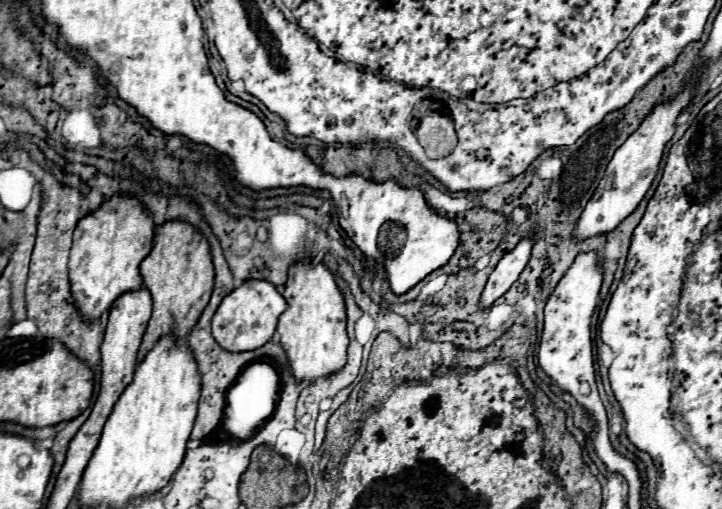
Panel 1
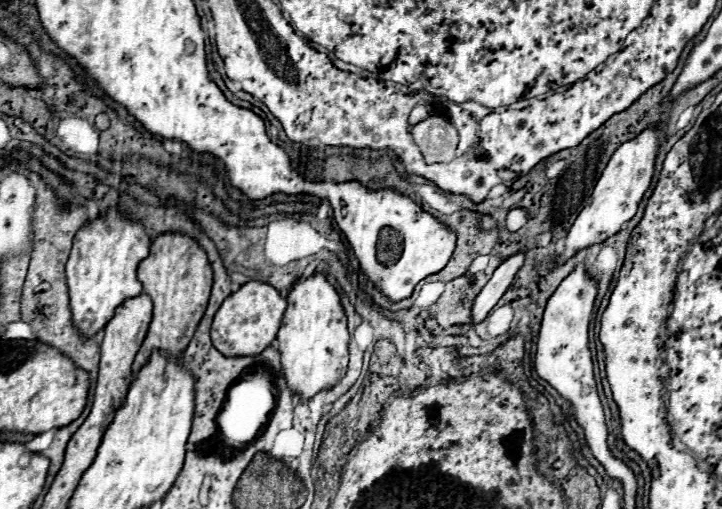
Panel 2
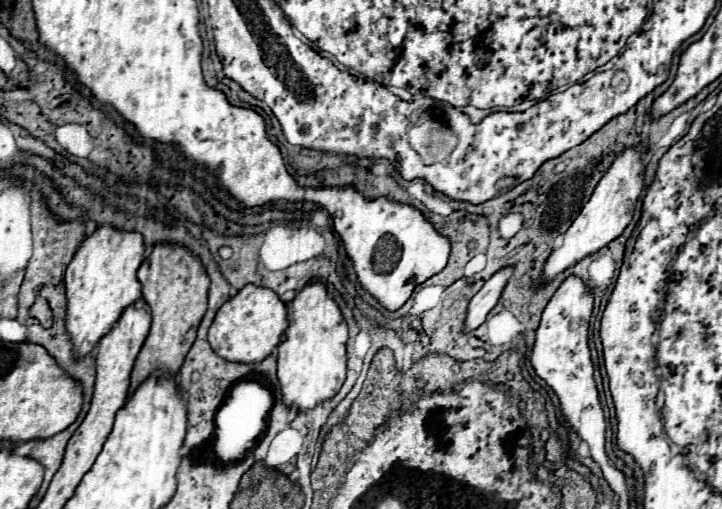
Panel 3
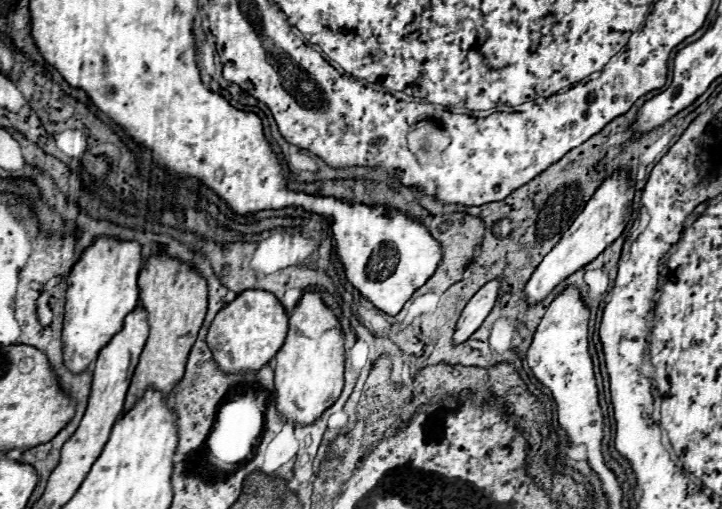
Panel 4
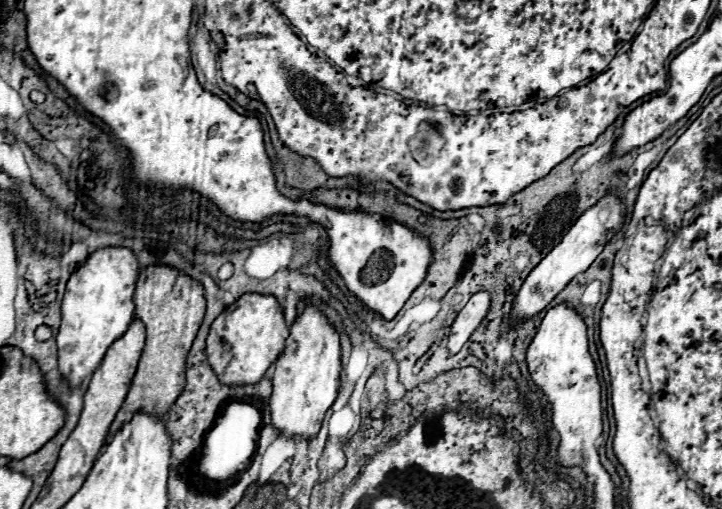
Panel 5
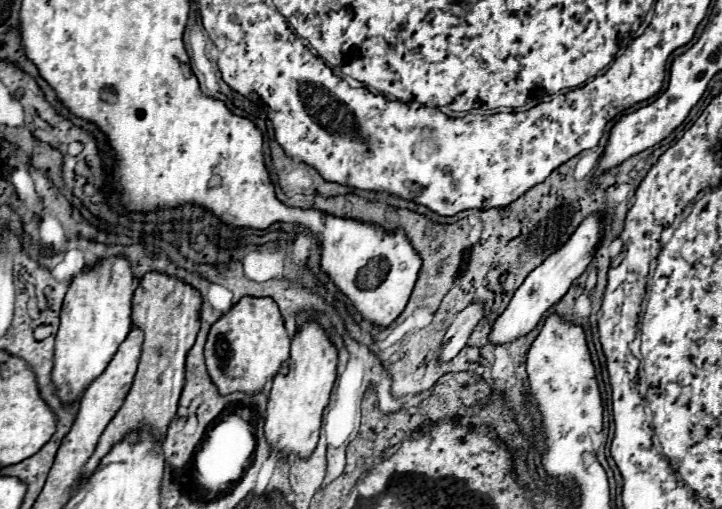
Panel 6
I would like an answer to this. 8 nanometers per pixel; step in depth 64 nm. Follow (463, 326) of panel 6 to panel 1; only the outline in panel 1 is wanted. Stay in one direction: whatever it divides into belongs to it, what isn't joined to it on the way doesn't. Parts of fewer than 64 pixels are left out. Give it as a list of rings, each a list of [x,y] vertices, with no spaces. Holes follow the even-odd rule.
[[[524,238],[518,242],[518,246],[508,252],[496,266],[496,270],[490,274],[484,292],[480,296],[480,308],[490,308],[520,276],[520,272],[524,270],[528,258],[530,258],[530,250],[534,246],[534,238]]]

